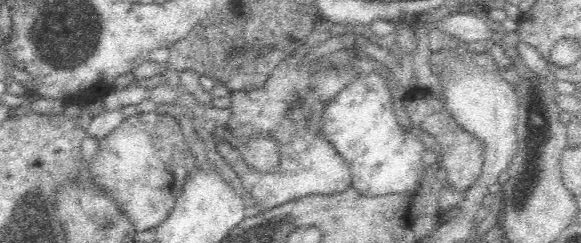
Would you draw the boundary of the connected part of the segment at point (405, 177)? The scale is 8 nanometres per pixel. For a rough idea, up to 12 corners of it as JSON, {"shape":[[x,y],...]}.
{"shape":[[368,62],[321,114],[363,196],[416,190],[425,146]]}

